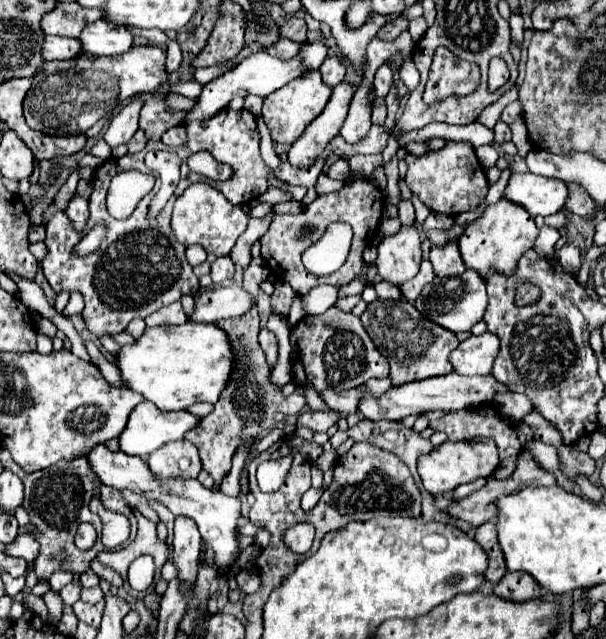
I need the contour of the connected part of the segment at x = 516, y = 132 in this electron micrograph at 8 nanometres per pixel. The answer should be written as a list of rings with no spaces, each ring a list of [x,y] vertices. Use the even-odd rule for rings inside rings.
[[[518,119],[516,123],[510,125],[510,129],[512,129],[512,141],[514,141],[516,147],[518,147],[518,155],[524,157],[524,155],[527,155],[530,151],[530,147],[532,147],[532,143],[530,143],[530,139],[528,139],[528,129],[526,129],[524,121]]]

